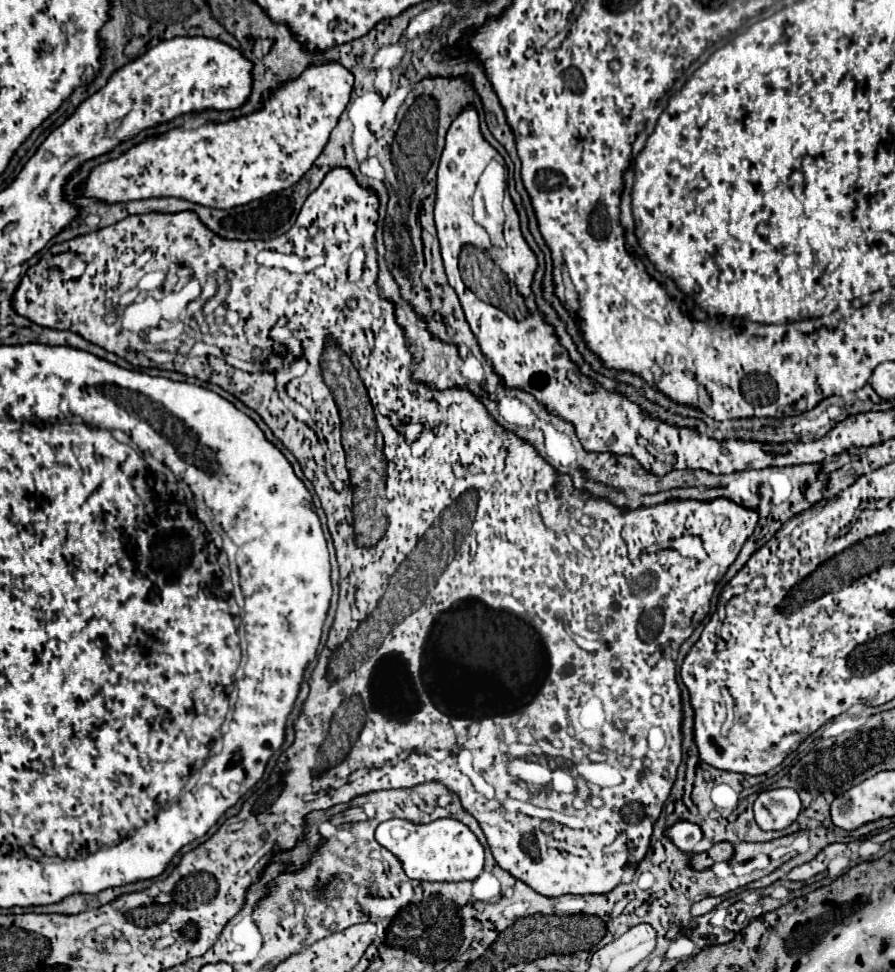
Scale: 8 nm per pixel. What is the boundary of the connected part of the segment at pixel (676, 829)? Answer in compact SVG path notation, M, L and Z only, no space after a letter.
M686 821L676 823L676 825L670 827L666 833L668 833L668 837L674 841L674 845L680 847L682 851L694 851L696 843L702 841L702 831L700 831L700 827L694 825L694 823L686 823Z

